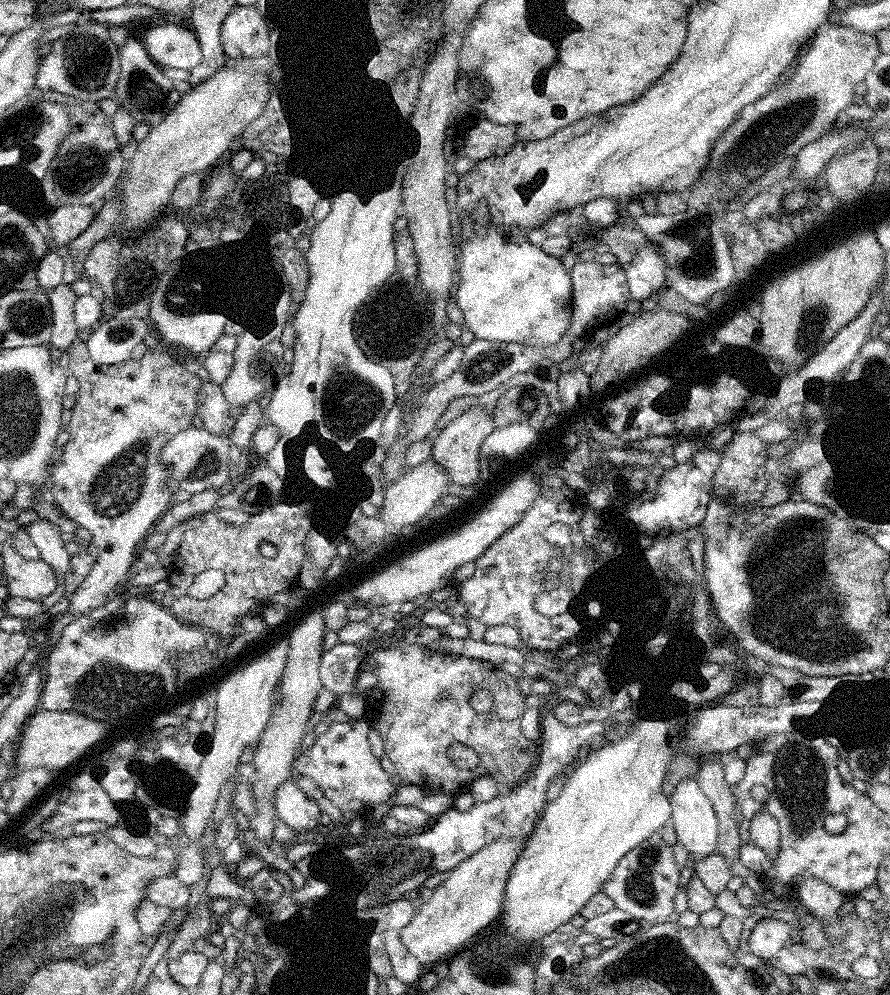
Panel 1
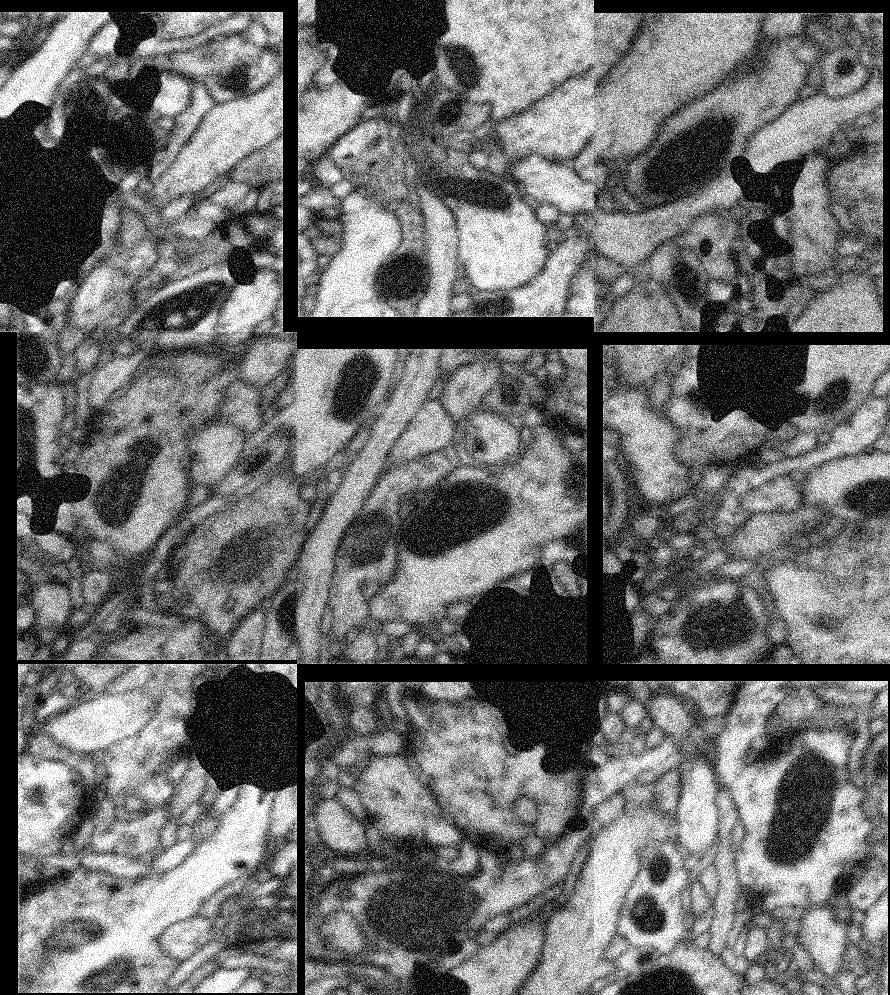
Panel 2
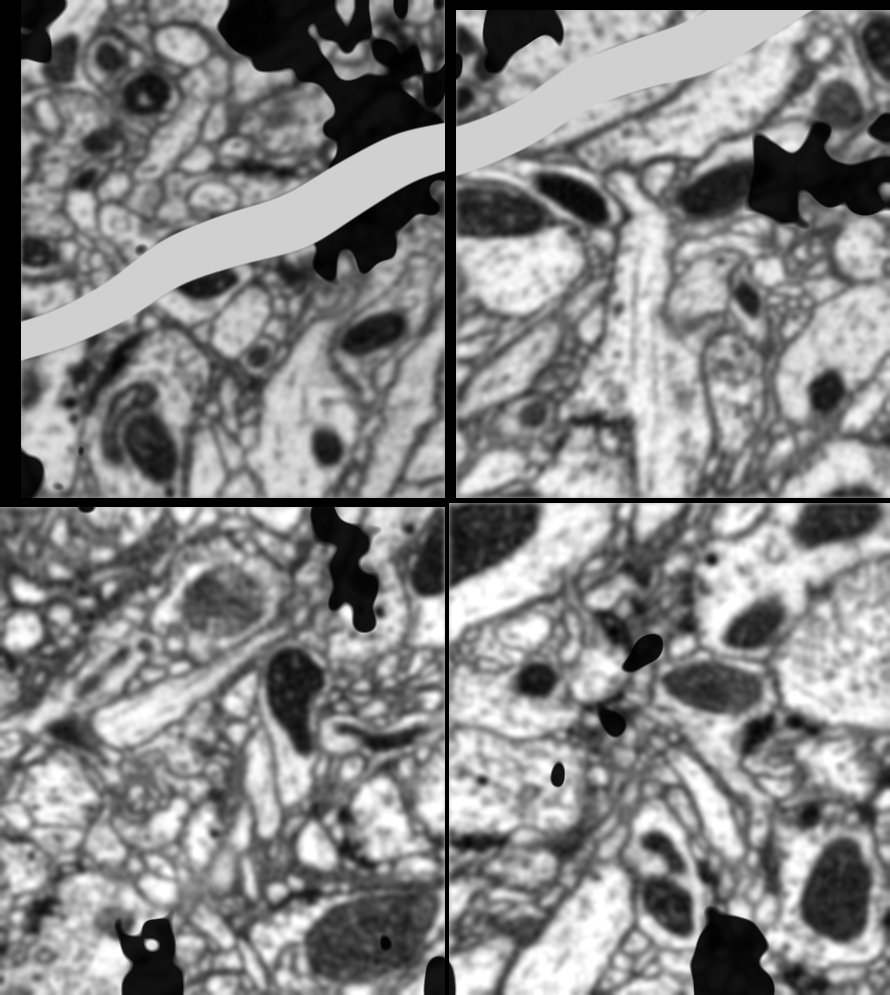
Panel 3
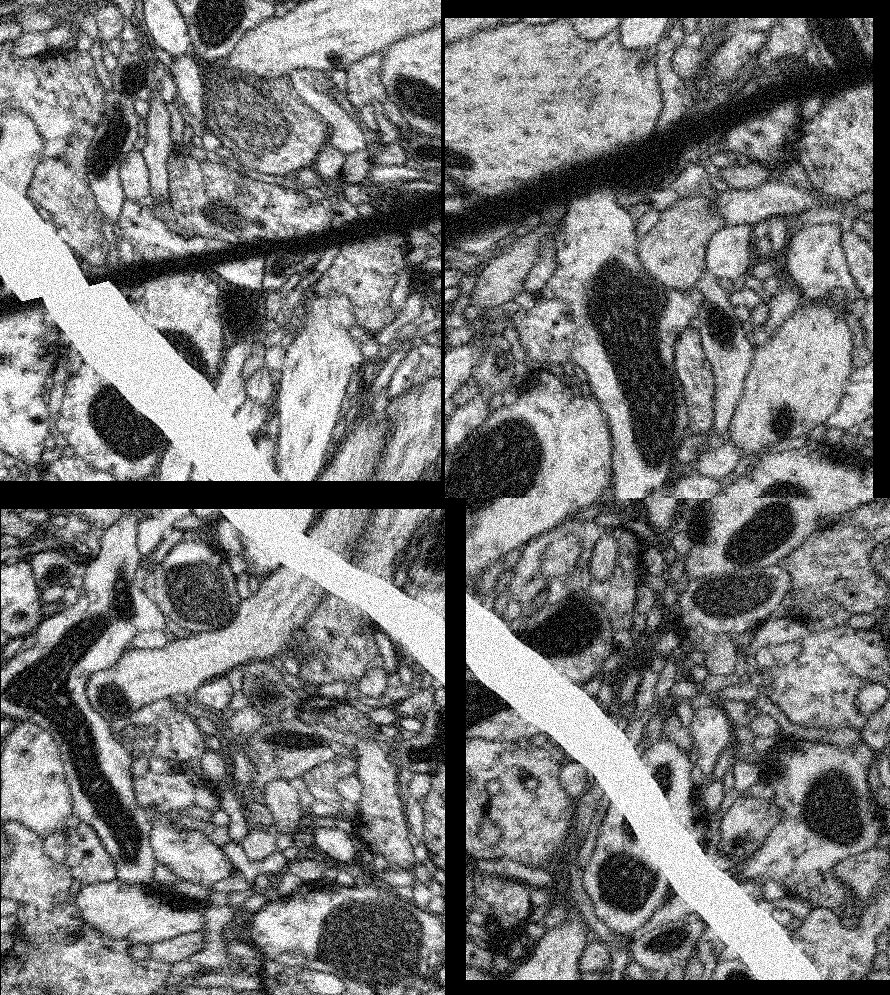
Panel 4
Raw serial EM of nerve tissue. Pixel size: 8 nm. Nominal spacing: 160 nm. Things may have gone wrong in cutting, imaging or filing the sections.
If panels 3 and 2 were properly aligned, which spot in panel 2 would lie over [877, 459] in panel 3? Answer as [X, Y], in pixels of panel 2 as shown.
[884, 465]

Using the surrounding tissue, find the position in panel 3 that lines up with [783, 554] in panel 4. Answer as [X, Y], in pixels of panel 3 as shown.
[791, 644]

